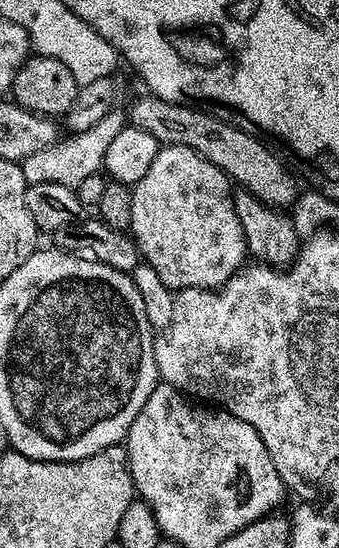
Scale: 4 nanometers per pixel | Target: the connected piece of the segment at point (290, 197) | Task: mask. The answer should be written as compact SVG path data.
M148 93L142 94L142 99L137 99L129 107L128 122L132 126L139 129L147 129L147 133L151 133L156 137L158 144L161 145L183 145L189 147L195 153L199 153L207 161L211 161L211 165L215 165L229 176L234 184L237 184L242 190L249 191L256 199L263 201L268 207L278 209L292 208L293 204L299 198L299 190L297 191L297 179L256 139L256 134L248 135L245 131L240 131L237 127L232 127L225 119L220 119L217 115L208 115L205 111L196 111L196 106L186 105L185 103L168 103L163 101L157 95Z

